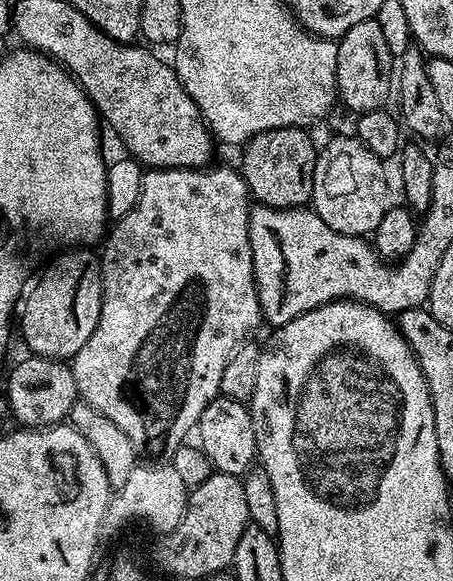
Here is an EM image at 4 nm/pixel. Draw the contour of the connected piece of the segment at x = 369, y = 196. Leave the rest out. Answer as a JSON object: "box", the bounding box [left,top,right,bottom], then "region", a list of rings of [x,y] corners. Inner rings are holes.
{"box":[311,136,389,237],"region":[[[354,136],[337,137],[322,146],[315,165],[311,207],[336,234],[367,237],[389,208],[384,160]]]}

